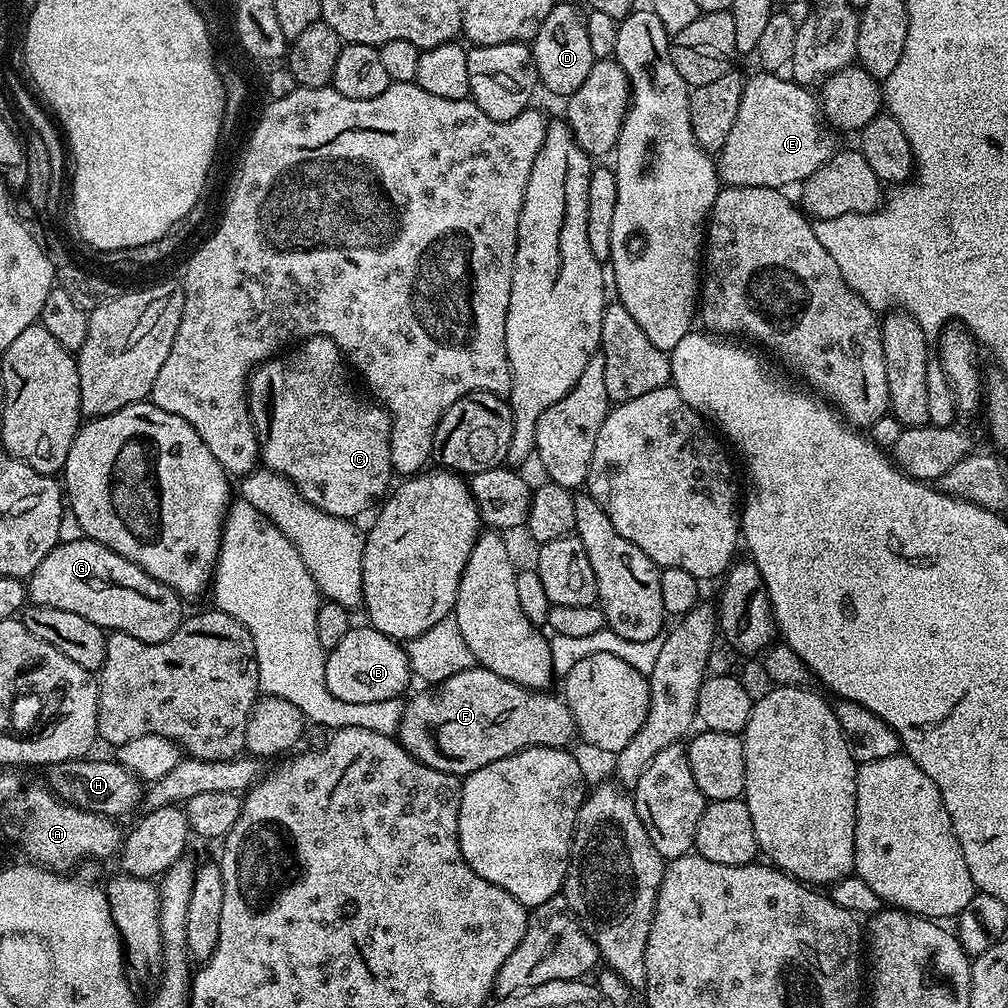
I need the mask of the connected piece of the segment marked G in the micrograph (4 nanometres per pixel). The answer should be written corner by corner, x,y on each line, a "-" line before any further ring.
87,538
57,544
32,571
26,587
32,604
70,610
70,614
78,614
86,622
94,622
94,626
108,632
125,632
147,644
170,638
186,616
180,605
182,598
173,588
158,582
122,554

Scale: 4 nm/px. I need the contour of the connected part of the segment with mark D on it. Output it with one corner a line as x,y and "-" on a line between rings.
553,3
546,22
542,22
530,47
539,83
543,87
545,84
554,95
561,98
571,96
574,90
578,90
578,86
582,86
582,82
586,82
586,74
590,74
592,65
597,61
595,54
590,50
585,13
580,13
572,4

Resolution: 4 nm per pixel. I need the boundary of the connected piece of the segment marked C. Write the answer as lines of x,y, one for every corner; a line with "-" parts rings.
313,336
299,348
300,353
289,351
285,360
273,358
257,364
248,377
248,410
260,444
259,463
289,481
302,499
318,511
351,521
356,518
352,516
375,505
389,491
388,483
394,477
392,417
383,404
367,395
359,396
348,385
349,365
328,336

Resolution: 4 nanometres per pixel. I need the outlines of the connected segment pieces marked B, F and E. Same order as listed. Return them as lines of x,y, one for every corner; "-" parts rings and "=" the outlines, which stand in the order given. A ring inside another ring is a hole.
353,626
338,642
338,646
327,649
324,658
326,686
334,698
342,702
381,702
401,695
408,680
413,679
408,664
408,653
397,641
391,640
370,626
=
479,666
464,668
460,672
455,672
450,678
446,678
441,684
434,684
423,689
412,701
408,700
404,705
404,718
400,724
398,731
398,739
401,746
409,752
418,762
422,762
426,766
430,766
439,772
448,772
451,776
459,776
461,778
469,776
474,770
482,770
482,766
490,766
490,762
498,762
498,758
506,758
520,752
523,748
562,748
567,749
568,743
571,742
572,736
577,735
576,723
572,720
572,715
568,709
568,705
564,703
559,695
551,696
551,691
537,690
535,688
523,688
514,682
510,682
506,678
502,678
498,674
494,674
490,670
=
757,73
745,81
738,115
716,158
717,175
727,187
782,190
790,184
803,185
834,151
822,119
822,105
803,84
777,73

